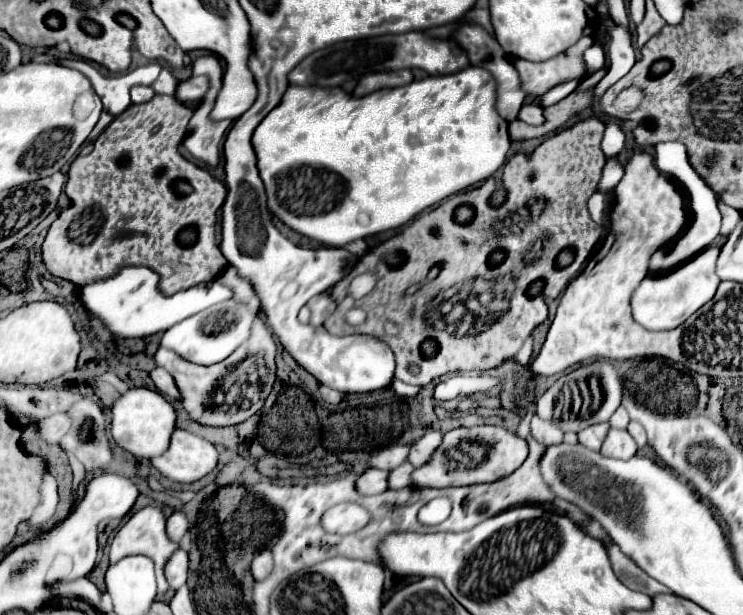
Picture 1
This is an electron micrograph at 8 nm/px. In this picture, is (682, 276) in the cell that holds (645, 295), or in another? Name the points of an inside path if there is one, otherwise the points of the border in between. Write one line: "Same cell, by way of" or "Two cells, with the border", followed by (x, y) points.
Same cell, by way of (664, 290)

